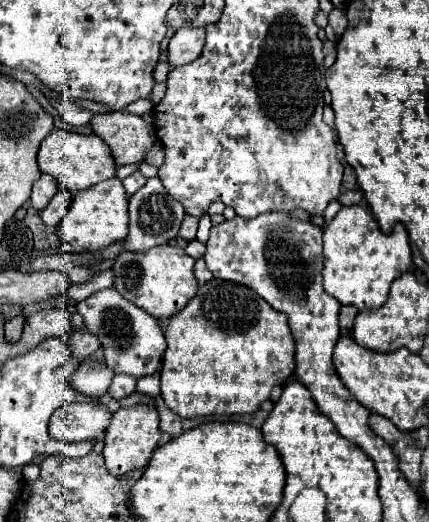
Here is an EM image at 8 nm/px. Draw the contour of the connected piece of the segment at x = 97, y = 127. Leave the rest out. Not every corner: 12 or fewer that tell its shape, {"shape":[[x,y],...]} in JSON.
{"shape":[[130,112],[94,114],[94,134],[118,166],[140,164],[152,128]]}

